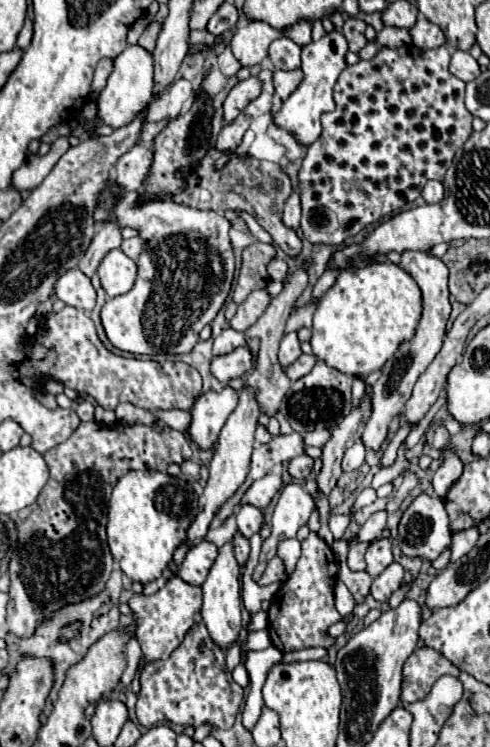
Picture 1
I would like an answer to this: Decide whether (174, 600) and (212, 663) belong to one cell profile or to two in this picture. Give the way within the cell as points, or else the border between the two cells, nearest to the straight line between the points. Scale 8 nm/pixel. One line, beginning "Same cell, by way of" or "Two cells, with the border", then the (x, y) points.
Two cells, with the border (146, 663), (168, 659), (186, 637), (189, 629), (195, 623), (202, 622)

